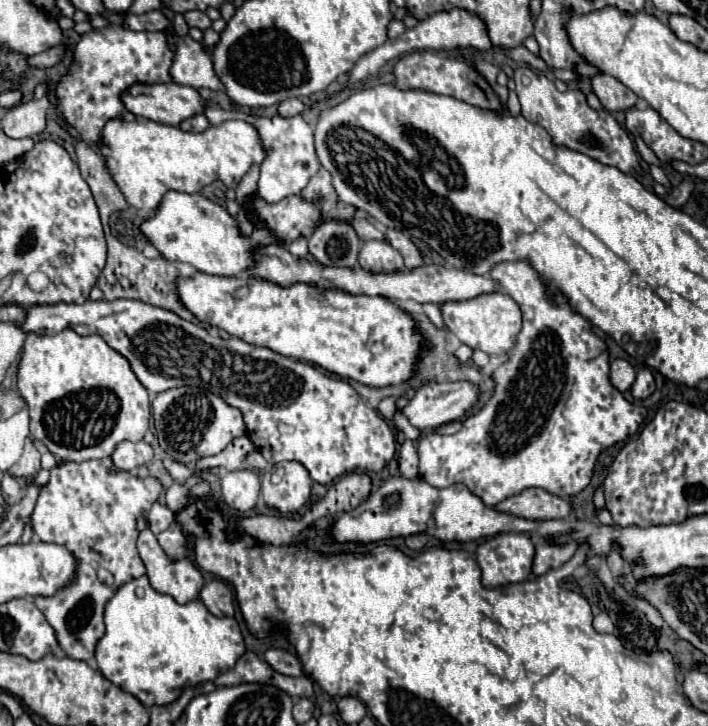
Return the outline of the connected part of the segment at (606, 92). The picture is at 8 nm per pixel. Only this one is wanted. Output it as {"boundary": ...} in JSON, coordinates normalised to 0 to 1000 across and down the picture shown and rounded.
{"boundary":[[[843,102],[835,107],[838,127],[846,132],[849,143],[860,154],[886,154],[900,146],[900,129],[891,127],[886,118],[871,113],[866,105]]]}

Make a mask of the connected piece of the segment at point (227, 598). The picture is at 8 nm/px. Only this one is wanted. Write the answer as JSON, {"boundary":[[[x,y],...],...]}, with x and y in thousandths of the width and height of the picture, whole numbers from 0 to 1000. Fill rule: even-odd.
{"boundary":[[[304,796],[287,804],[281,824],[290,829],[292,840],[309,851],[329,851],[332,848],[332,829],[329,829],[329,815],[326,810]]]}

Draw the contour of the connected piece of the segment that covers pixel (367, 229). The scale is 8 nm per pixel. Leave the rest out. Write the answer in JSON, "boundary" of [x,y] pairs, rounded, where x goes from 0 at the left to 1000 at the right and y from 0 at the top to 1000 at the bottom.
{"boundary":[[[504,300],[504,303],[499,303],[499,314],[504,317],[504,322],[507,322],[513,331],[524,331],[524,328],[530,328],[530,331],[541,331],[541,333],[547,333],[541,317],[532,314],[530,309],[518,306],[518,300]]]}

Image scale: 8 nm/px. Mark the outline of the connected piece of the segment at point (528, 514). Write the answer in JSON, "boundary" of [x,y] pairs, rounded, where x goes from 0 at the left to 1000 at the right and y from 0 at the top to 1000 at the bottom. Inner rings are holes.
{"boundary":[[[767,672],[739,675],[736,680],[716,686],[699,700],[708,705],[719,705],[725,711],[747,713],[747,716],[784,716],[784,713],[804,713],[809,708],[806,691]]]}

